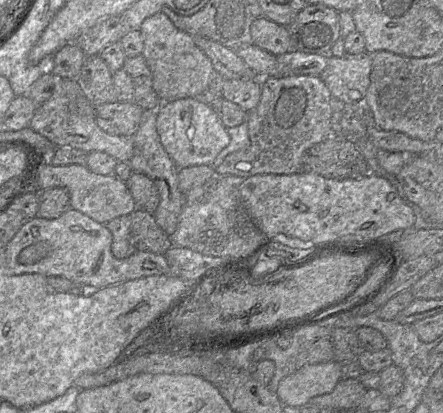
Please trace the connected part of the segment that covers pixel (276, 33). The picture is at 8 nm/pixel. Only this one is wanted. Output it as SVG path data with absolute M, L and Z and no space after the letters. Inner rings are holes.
M265 16L253 19L251 36L253 44L275 56L294 50L287 26L277 24Z

